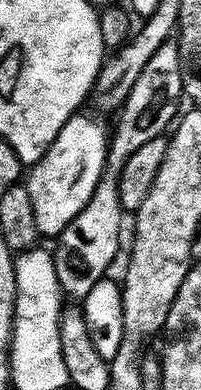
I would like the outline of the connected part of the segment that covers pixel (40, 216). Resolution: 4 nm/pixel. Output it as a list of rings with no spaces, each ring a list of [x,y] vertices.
[[[74,115],[61,128],[61,133],[49,144],[49,149],[28,170],[27,188],[31,195],[31,207],[35,211],[37,232],[42,238],[56,238],[83,211],[91,199],[95,187],[105,172],[107,133],[89,117]]]

